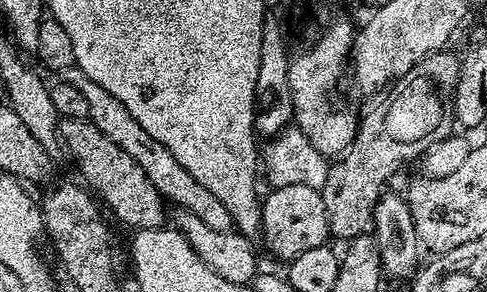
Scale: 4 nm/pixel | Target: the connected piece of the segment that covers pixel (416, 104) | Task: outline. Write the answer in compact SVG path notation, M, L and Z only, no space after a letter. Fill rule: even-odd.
M444 49L421 57L409 73L399 76L378 96L380 99L364 113L363 119L361 115L351 143L328 166L325 181L317 189L328 236L335 238L336 235L342 241L350 241L360 234L364 230L365 211L363 215L359 208L363 199L359 191L368 191L371 197L378 196L381 191L379 186L406 159L414 160L420 144L436 134L435 126L442 121L443 111L445 115L445 96L454 88L455 75L459 71L458 58L449 52Z

